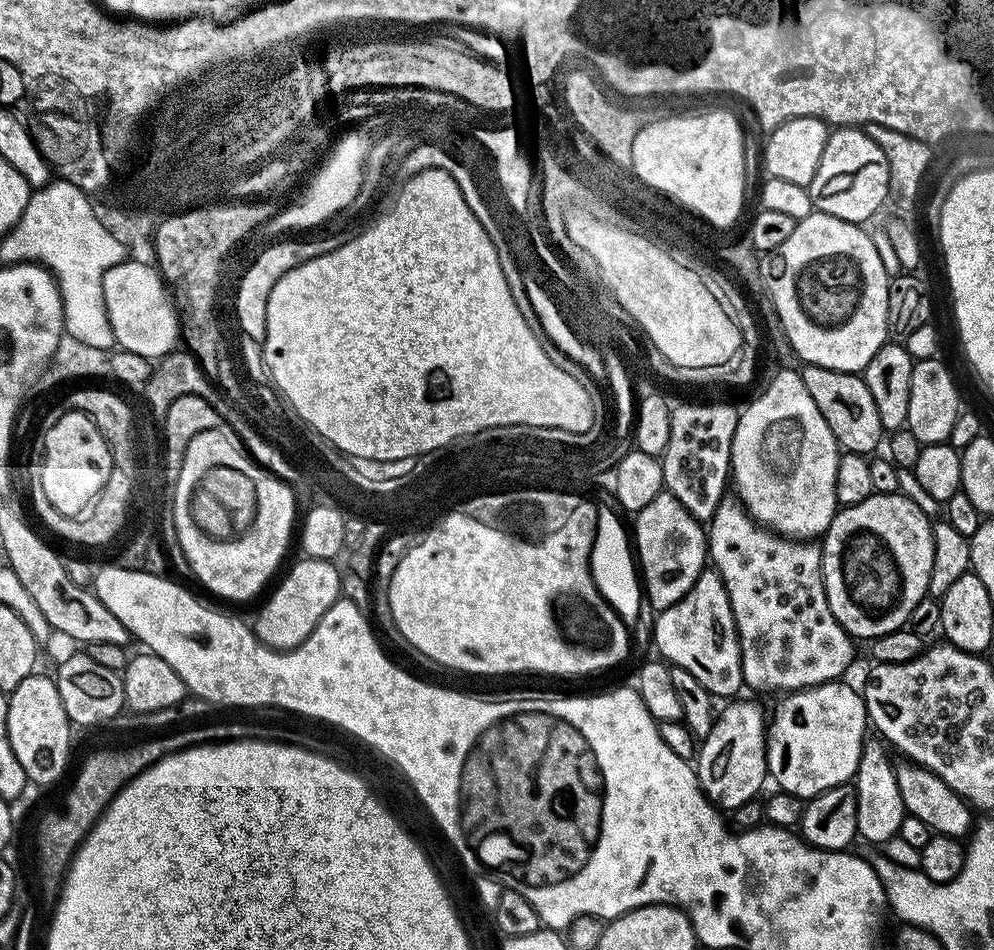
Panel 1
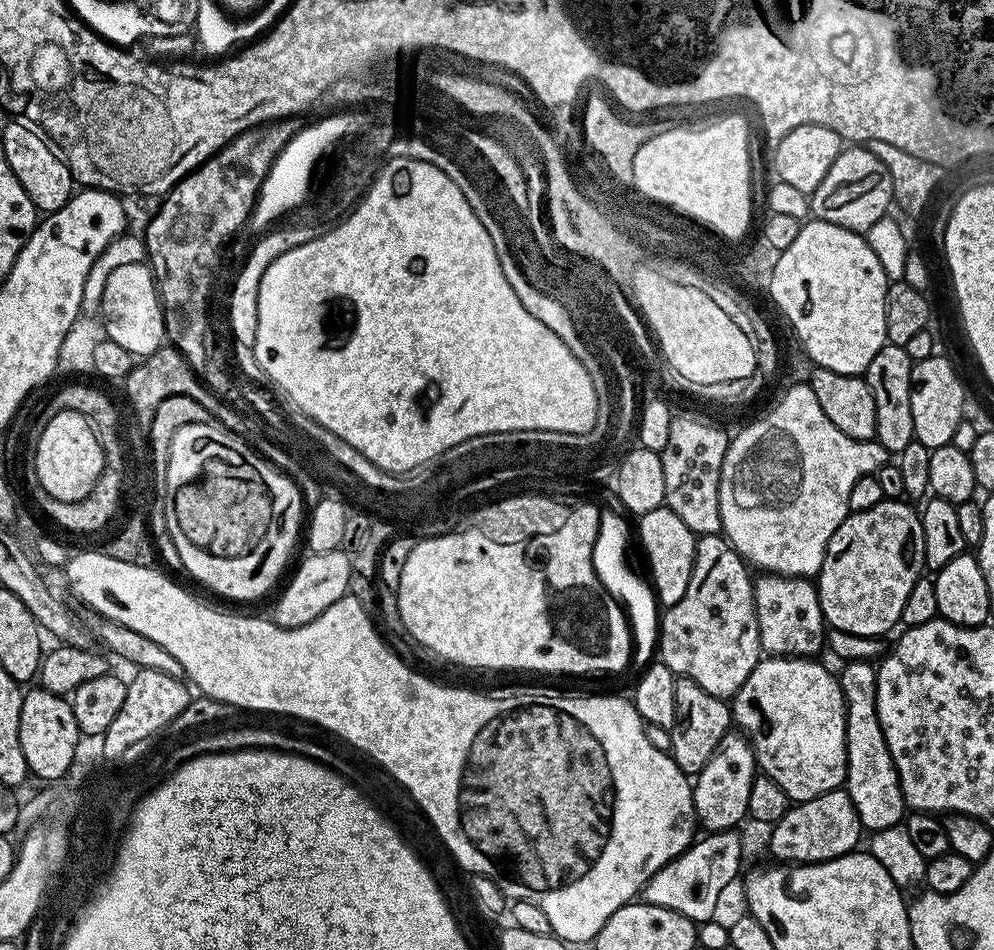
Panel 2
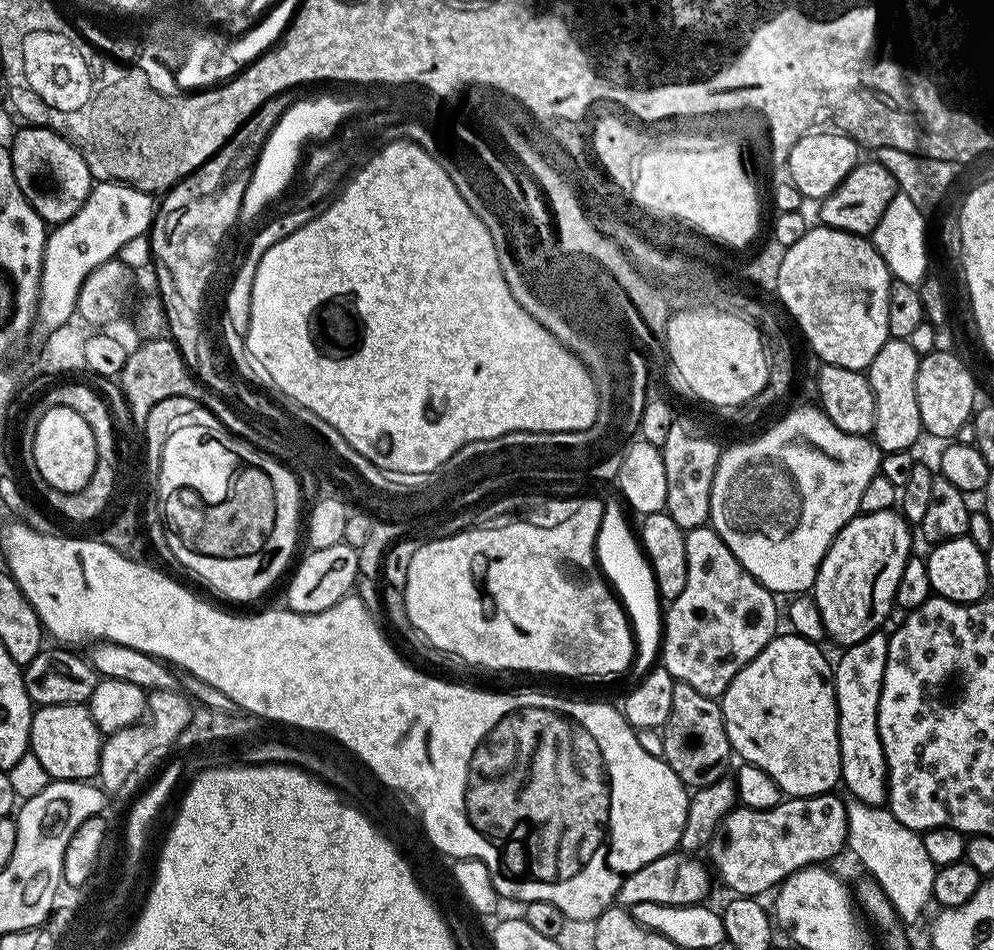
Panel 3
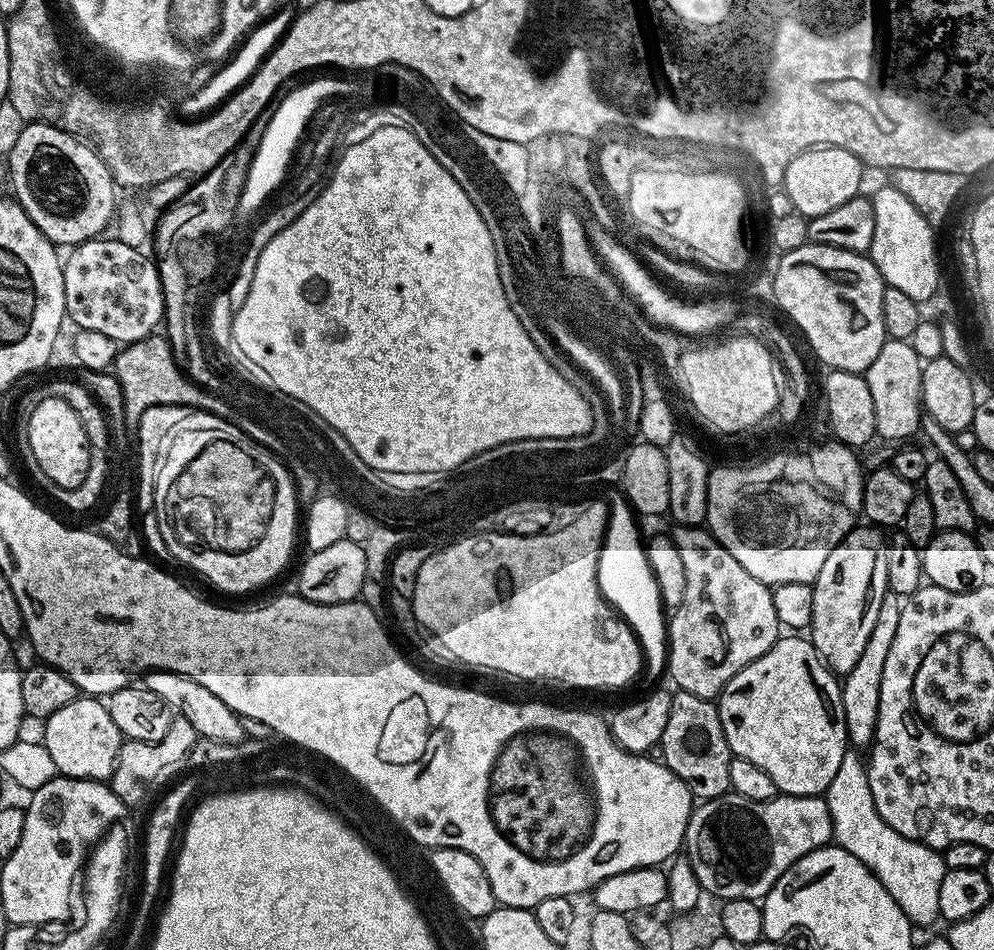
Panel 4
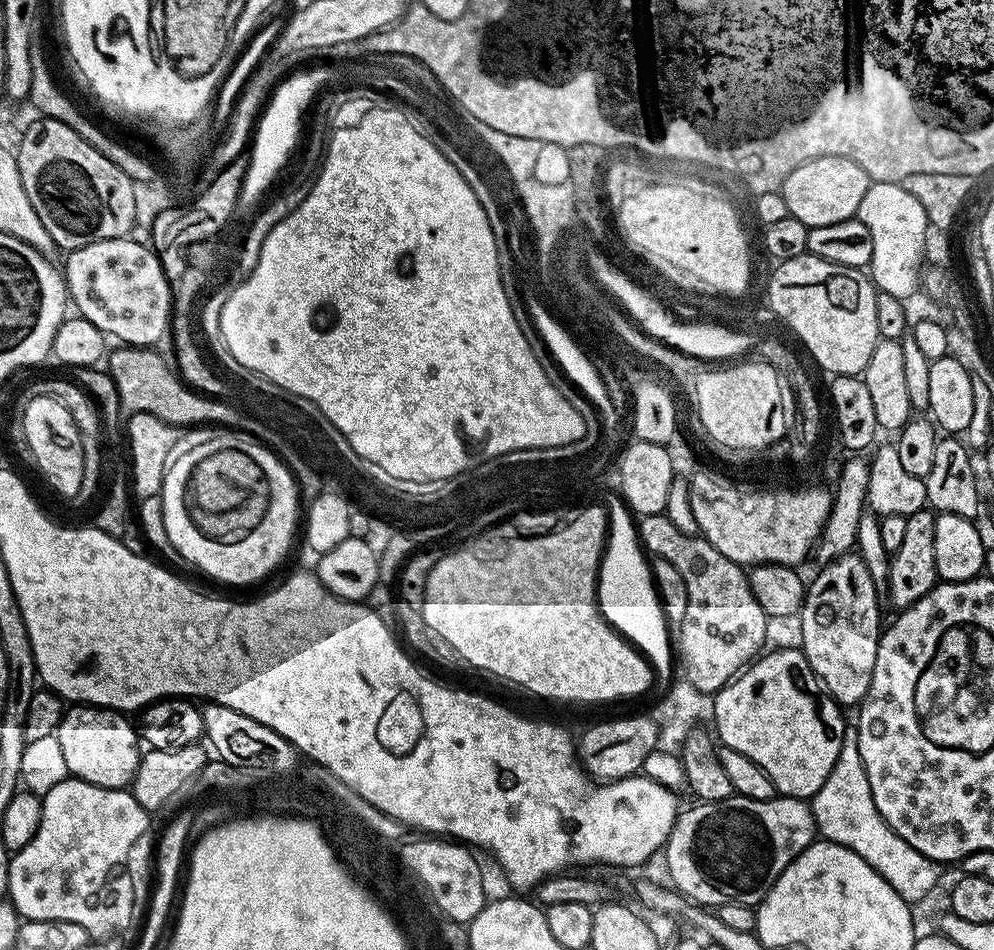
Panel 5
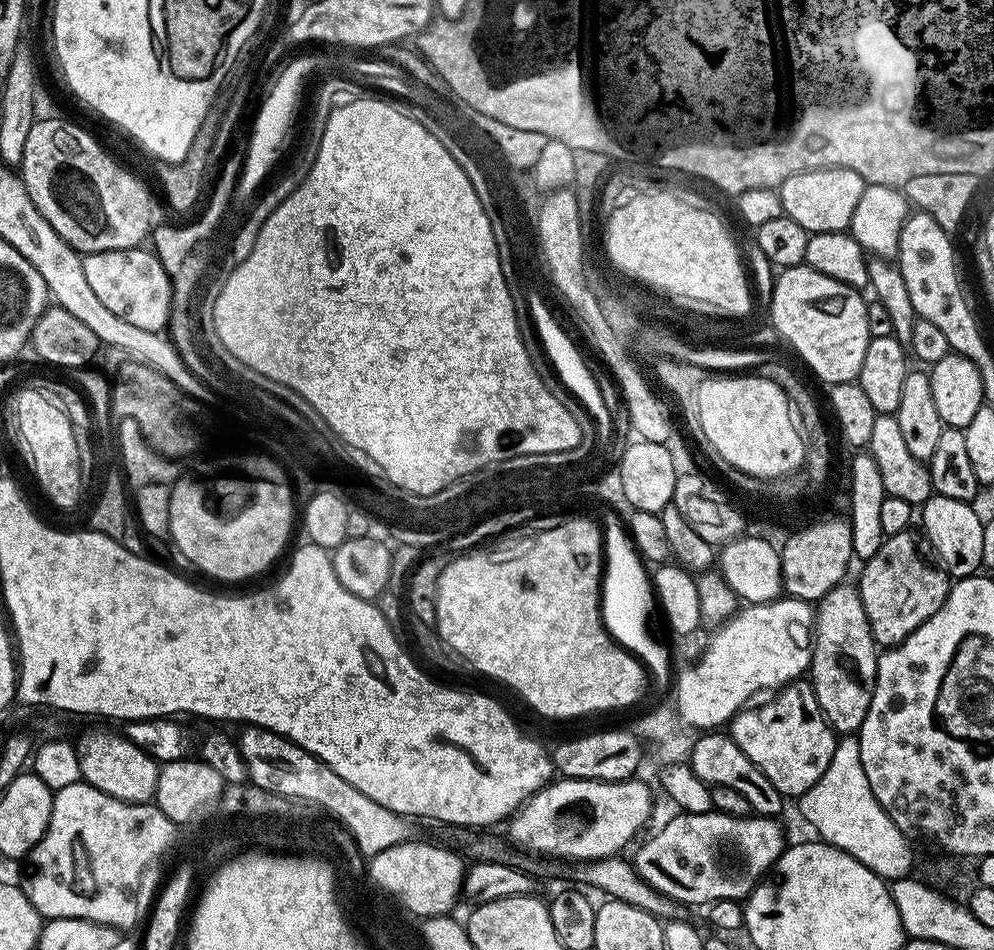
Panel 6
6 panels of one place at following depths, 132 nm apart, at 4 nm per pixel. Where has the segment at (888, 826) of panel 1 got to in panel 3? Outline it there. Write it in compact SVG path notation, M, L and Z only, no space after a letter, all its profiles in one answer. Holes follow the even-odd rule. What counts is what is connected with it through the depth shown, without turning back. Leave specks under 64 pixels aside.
M884 632L874 634L863 642L847 645L844 654L835 661L835 698L838 701L839 753L842 754L843 793L863 811L891 812L895 807L895 784L892 763L884 749L880 734L880 700L885 676L886 655L889 654L889 637Z

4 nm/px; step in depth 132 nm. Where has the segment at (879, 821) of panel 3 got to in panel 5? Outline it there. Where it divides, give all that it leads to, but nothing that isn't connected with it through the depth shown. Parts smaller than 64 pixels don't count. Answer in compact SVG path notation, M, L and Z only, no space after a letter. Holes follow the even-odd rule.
M854 726L845 727L842 750L838 750L838 762L830 770L830 778L822 782L822 790L810 801L812 816L816 819L817 833L823 839L838 846L846 846L858 858L862 858L875 872L909 902L924 900L936 888L940 880L941 865L918 854L910 842L906 842L878 814L874 806L874 794L870 794L870 778L866 778L866 766L862 766L862 754L858 754L858 734Z

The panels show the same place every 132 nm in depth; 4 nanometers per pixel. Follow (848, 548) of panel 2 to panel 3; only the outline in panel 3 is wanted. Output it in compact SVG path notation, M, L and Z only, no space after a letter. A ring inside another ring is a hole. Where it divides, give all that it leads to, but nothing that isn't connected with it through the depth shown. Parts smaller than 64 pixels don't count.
M889 510L849 519L848 525L834 538L830 550L826 550L826 558L820 563L820 573L814 589L814 599L821 618L824 619L827 635L831 638L833 636L840 646L847 646L884 632L892 616L897 615L896 607L902 586L905 585L906 574L917 563L916 548L918 549L917 525L903 511Z

